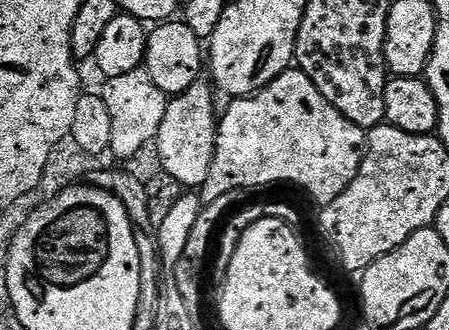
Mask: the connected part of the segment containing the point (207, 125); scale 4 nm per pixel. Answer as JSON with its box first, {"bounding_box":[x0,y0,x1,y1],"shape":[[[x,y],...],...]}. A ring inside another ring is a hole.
{"bounding_box":[154,81,218,189],"shape":[[[201,81],[190,85],[190,89],[180,95],[171,96],[154,140],[161,172],[174,177],[184,189],[203,188],[214,161],[218,107],[216,111],[216,99],[212,91],[214,87],[211,82]]]}

